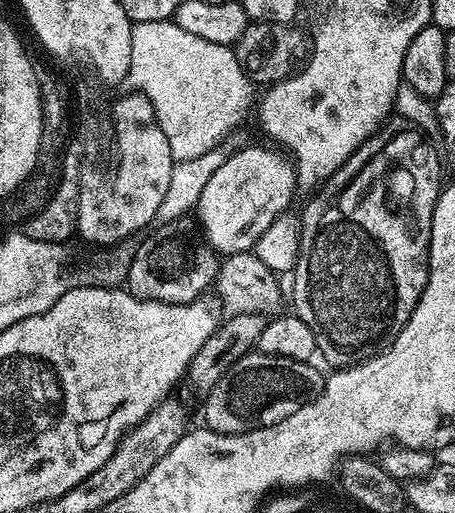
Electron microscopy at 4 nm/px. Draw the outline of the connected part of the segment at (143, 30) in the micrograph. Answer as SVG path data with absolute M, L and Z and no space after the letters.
M175 20L166 22L138 22L133 25L130 40L130 68L126 79L133 91L145 94L154 104L154 112L158 116L158 124L162 132L166 132L166 140L170 140L170 152L173 162L194 160L194 156L203 156L218 143L224 141L227 134L241 125L240 122L254 106L254 83L248 78L242 63L236 58L232 46L210 44L210 40L202 40L202 36L194 36L194 32L186 32Z

